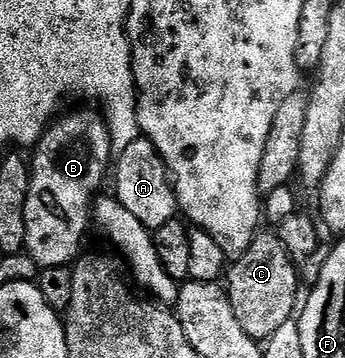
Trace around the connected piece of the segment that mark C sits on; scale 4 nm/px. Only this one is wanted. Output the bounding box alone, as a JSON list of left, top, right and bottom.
[226,230,298,342]

